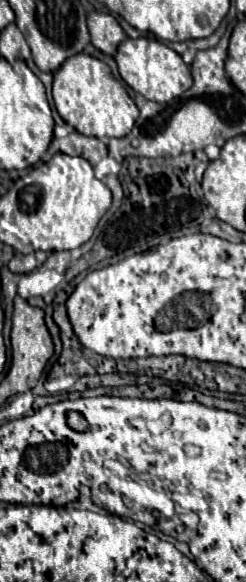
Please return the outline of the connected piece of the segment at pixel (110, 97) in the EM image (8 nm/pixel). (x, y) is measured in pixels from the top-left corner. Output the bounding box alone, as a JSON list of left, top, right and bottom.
[52,52,138,138]

